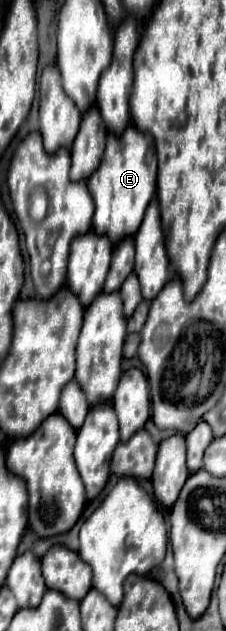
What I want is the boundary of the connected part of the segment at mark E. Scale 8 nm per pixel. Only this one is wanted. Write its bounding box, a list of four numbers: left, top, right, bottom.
[88,124,156,244]

